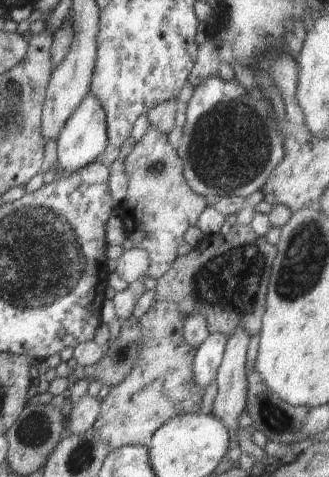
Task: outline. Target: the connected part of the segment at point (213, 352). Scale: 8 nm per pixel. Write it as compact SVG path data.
M211 334L211 336L200 345L194 354L192 370L194 374L194 384L202 390L217 379L218 368L222 364L224 352L226 350L227 338L222 334Z

